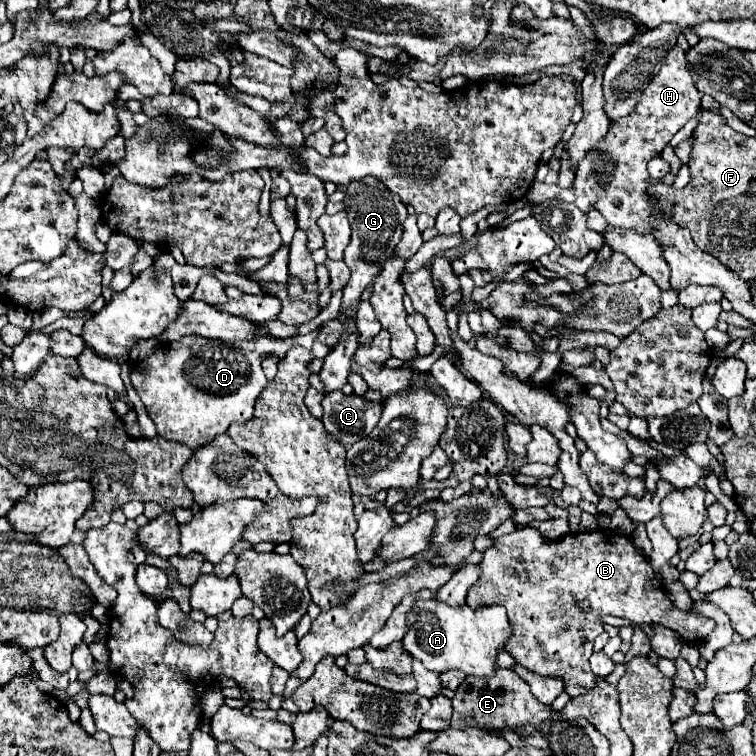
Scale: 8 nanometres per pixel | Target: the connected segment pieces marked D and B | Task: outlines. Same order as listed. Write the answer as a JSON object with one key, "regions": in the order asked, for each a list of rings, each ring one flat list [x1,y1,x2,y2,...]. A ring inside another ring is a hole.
{"regions":[[[183,336,179,342,167,342,157,346,157,350,135,366,131,372,131,382,139,398,143,400,149,418,157,426,157,434,165,440,175,440,197,450,209,444,215,436,227,432,233,422,245,422,251,418,257,396,267,386,267,378,261,368,261,354,269,354,269,344,279,344,273,338,259,338,251,342,223,342,203,336]],[[521,528,507,536,495,540,495,546,485,550,481,562,481,578,467,592,467,606,477,608,481,604,499,604,507,608,507,616,511,622,511,640,507,640,505,650,515,658,517,664,543,674,563,678,565,692,575,698,589,692,597,678,589,670,591,646,597,634,603,632,603,622,599,616,619,616,643,624,661,624,665,628,683,632,687,642,699,642,707,634,713,632,715,622,711,618,693,616,689,610,679,610,663,592,661,580,651,570,647,558,637,552,633,542,627,536,619,536,613,532,583,532,583,534,567,534,563,540,547,540,535,528],[577,600,589,600,591,612,579,612,575,606]]]}

